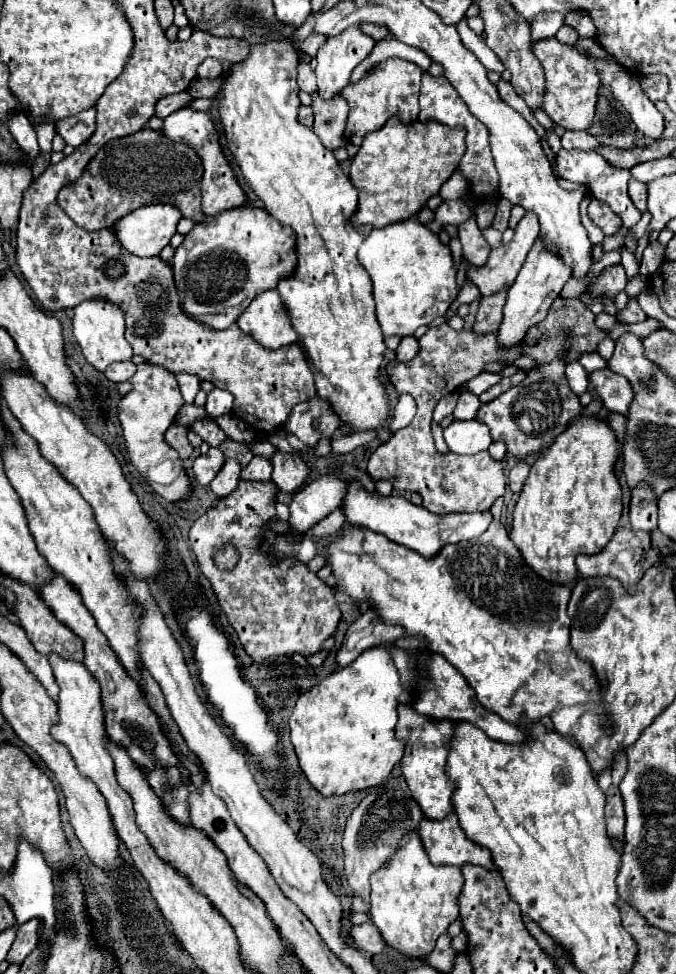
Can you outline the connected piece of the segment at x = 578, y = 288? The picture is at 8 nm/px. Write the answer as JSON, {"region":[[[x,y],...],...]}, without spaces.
{"region":[[[568,280],[566,282],[566,288],[562,288],[562,292],[560,292],[560,296],[562,298],[578,298],[580,294],[584,294],[586,292],[586,284],[582,284],[582,280]]]}

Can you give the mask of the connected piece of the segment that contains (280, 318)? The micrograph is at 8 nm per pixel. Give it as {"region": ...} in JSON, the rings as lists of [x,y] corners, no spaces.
{"region":[[[276,290],[256,296],[248,310],[238,318],[238,326],[268,350],[278,350],[298,342],[298,334],[294,332],[290,316],[286,308],[282,308],[282,300]]]}

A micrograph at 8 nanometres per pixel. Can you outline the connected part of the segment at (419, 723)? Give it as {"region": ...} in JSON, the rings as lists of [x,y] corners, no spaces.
{"region":[[[400,706],[398,714],[400,718],[396,726],[396,736],[400,740],[406,740],[406,752],[400,762],[402,776],[412,792],[412,798],[420,804],[424,816],[430,820],[440,820],[452,812],[450,792],[454,792],[454,786],[450,784],[450,780],[446,780],[446,748],[450,748],[454,722],[434,722],[430,718],[422,718],[410,706]]]}

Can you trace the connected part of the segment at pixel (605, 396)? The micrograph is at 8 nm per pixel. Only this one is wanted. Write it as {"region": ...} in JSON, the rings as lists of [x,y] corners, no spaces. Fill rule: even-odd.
{"region":[[[608,368],[590,374],[592,384],[596,386],[596,394],[602,398],[606,410],[626,414],[634,400],[634,390],[624,376],[610,372]]]}

